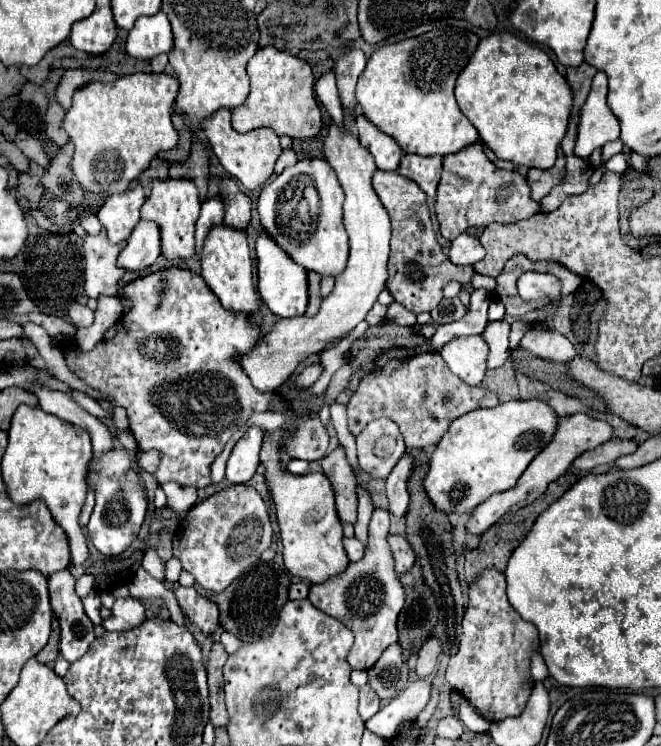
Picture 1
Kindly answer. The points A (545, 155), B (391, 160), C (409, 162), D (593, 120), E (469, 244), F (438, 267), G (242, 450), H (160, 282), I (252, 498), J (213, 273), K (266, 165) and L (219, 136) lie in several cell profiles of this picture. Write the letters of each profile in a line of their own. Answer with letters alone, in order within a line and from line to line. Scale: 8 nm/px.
A
B
C
D
E
F
G
H
I
J
K L

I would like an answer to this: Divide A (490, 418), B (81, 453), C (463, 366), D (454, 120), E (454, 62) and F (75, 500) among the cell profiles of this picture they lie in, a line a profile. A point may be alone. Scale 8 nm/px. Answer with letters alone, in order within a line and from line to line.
A
B F
C
D E

